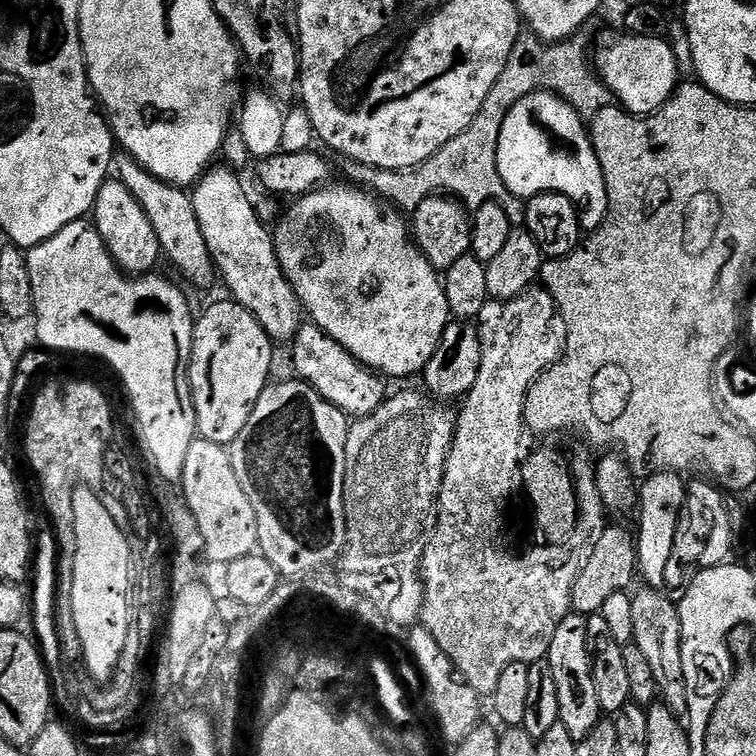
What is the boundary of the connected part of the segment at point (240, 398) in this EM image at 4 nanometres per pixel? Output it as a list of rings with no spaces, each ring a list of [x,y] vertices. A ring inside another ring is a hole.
[[[225,298],[212,304],[204,313],[197,315],[192,330],[192,357],[188,367],[188,381],[192,391],[192,401],[196,407],[196,430],[201,440],[209,440],[215,444],[231,446],[234,438],[242,434],[242,426],[250,422],[250,414],[270,383],[268,375],[272,372],[272,347],[274,341],[266,334],[266,330],[235,300]]]

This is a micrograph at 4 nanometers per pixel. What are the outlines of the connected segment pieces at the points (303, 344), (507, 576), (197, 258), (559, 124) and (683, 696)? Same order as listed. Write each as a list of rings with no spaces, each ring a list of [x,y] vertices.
[[[301,323],[300,329],[290,341],[290,347],[292,347],[292,364],[297,372],[295,375],[303,383],[309,384],[319,396],[326,398],[326,402],[342,410],[345,416],[349,418],[369,416],[384,403],[385,381],[371,368],[359,364],[342,345],[334,342],[334,338],[330,338],[317,324]]]
[[[543,286],[528,288],[497,308],[500,309],[489,311],[478,324],[482,362],[474,386],[463,397],[464,409],[458,412],[456,433],[440,487],[436,529],[428,537],[419,571],[424,586],[423,627],[428,628],[438,646],[446,650],[457,673],[484,698],[493,695],[502,670],[510,663],[529,665],[545,659],[550,642],[554,642],[554,630],[558,630],[562,618],[573,611],[573,583],[564,579],[564,568],[556,564],[560,552],[547,552],[544,546],[537,546],[524,560],[519,547],[511,548],[510,536],[500,536],[504,496],[508,496],[509,485],[518,481],[522,463],[520,439],[526,436],[524,399],[529,386],[563,356],[566,322],[554,298]]]
[[[132,166],[124,178],[127,188],[134,194],[136,201],[143,206],[145,214],[150,218],[163,255],[167,259],[169,257],[196,287],[208,288],[214,282],[217,283],[218,273],[201,227],[198,226],[191,197],[181,187],[158,180],[138,166]]]
[[[535,92],[522,98],[506,114],[506,122],[502,122],[502,130],[498,134],[498,150],[496,151],[498,174],[508,187],[509,197],[527,198],[543,192],[557,192],[570,198],[580,214],[580,227],[591,234],[599,228],[600,223],[608,217],[608,191],[602,166],[596,157],[592,138],[585,121],[571,106],[554,92]]]
[[[647,586],[633,595],[633,636],[634,643],[650,661],[650,670],[654,670],[654,682],[659,689],[658,696],[669,711],[675,714],[687,713],[687,686],[683,678],[682,654],[680,645],[683,634],[680,629],[679,610],[675,603],[668,601],[663,591]]]

